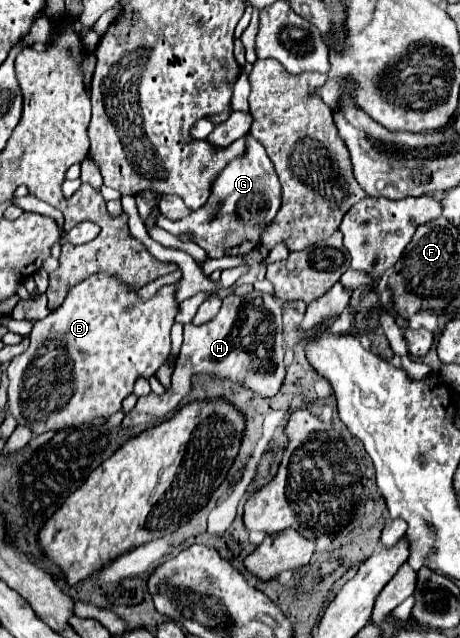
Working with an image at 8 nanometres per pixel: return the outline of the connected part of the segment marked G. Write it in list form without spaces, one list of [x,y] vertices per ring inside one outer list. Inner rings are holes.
[[[252,135],[246,137],[246,151],[242,157],[232,159],[222,173],[218,175],[216,183],[212,185],[210,201],[190,213],[182,221],[171,221],[158,213],[156,225],[173,235],[192,235],[192,241],[202,247],[208,259],[218,257],[236,257],[250,253],[260,243],[262,229],[276,217],[280,209],[280,183],[274,171],[272,161],[268,159],[260,141]],[[218,213],[214,219],[212,215]]]

